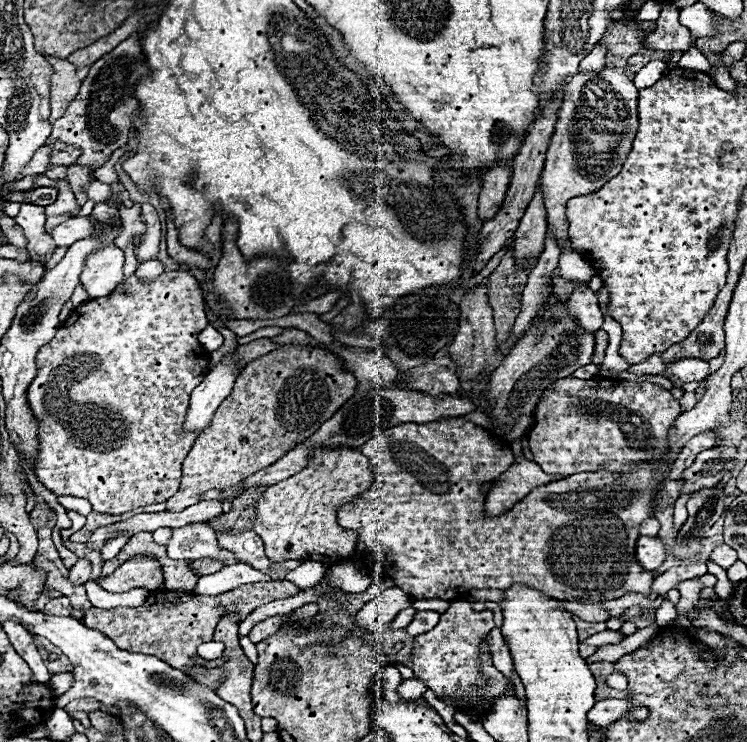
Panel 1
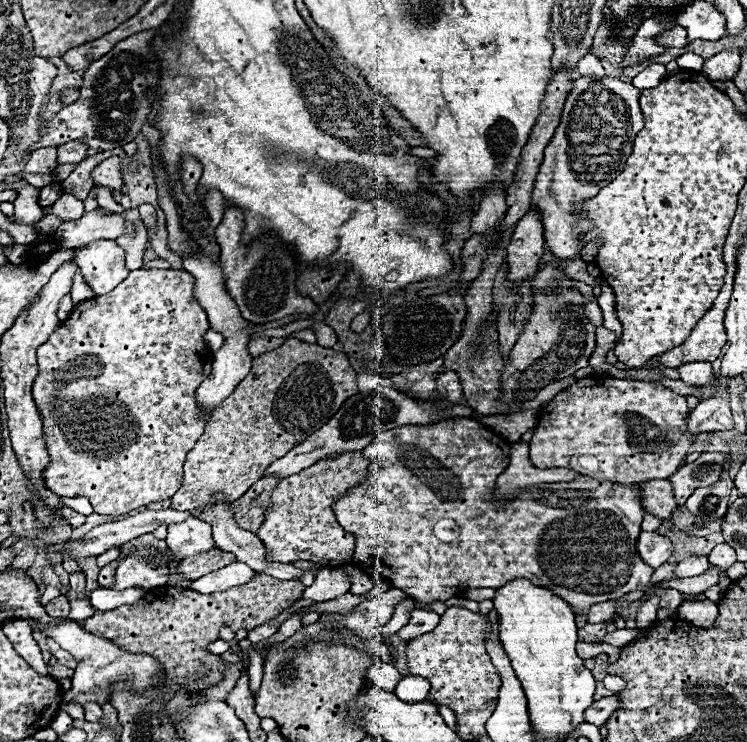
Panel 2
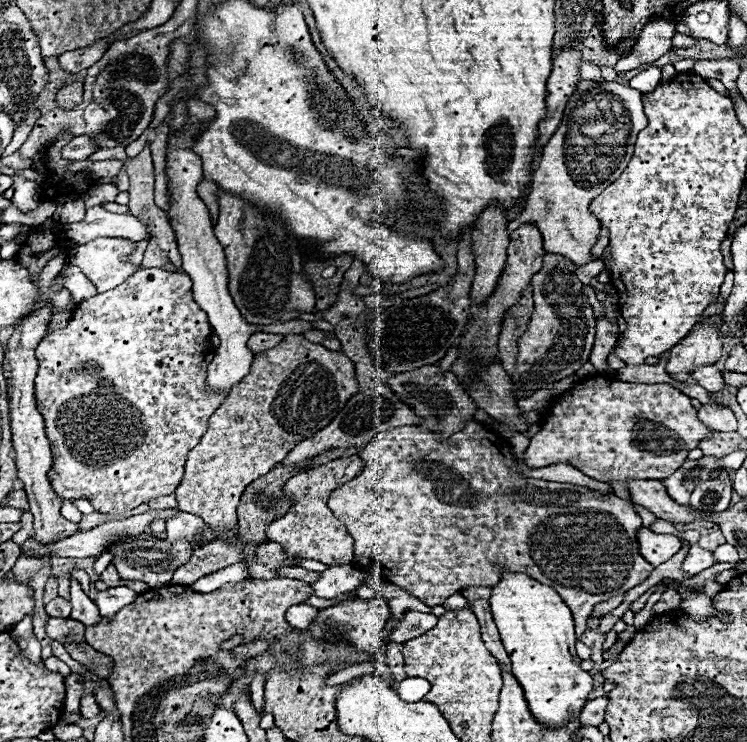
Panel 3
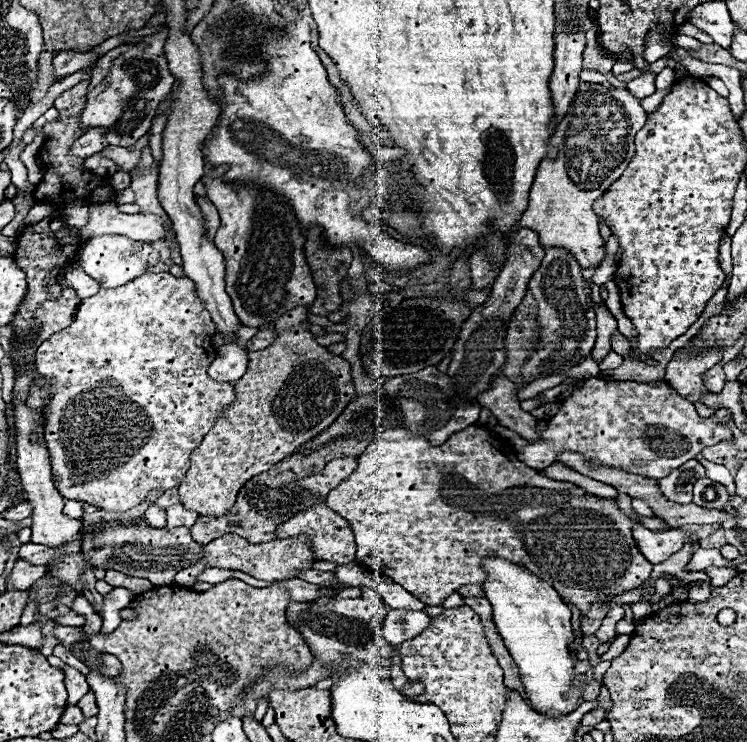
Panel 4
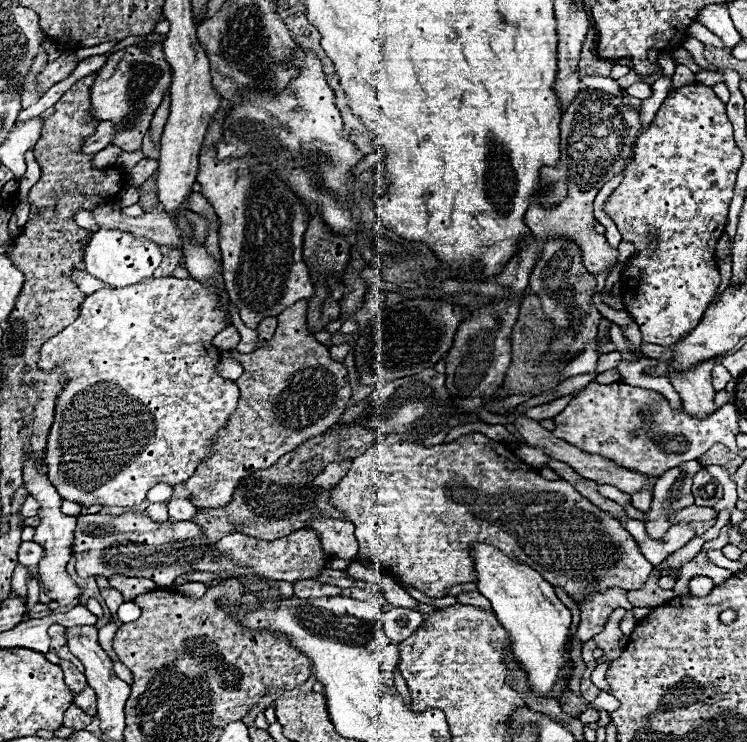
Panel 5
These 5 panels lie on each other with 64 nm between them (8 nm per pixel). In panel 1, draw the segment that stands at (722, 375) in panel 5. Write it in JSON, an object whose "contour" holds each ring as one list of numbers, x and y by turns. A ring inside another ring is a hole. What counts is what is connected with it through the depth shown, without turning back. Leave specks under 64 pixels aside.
{"contour":[[682,358,674,362,666,362,666,374,676,376,680,382,702,382,708,378,708,362,698,358]]}

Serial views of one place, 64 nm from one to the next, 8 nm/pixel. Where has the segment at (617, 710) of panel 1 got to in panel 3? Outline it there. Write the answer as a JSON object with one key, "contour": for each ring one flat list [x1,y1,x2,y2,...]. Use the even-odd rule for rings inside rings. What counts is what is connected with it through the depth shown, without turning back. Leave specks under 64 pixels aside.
{"contour":[[596,698,590,700,584,710,580,712,580,722,584,726,600,726,604,722,604,714,606,714,606,706,608,706,608,698]]}

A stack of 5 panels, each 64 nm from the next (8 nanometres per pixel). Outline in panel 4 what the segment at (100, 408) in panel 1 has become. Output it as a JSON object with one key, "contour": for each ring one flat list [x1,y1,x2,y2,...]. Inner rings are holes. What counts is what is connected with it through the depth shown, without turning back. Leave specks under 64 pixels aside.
{"contour":[[148,270,142,276,134,278,132,282,124,284,124,286,110,288,110,290,98,290,98,294,94,294,92,298,82,300,78,310,76,310,74,322,68,328,52,334,48,340,44,340,38,346,38,350,36,350,38,376,50,380,50,384,48,384,50,402,44,410,44,416,46,416,44,438,46,438,46,444,48,444,50,458,52,458,54,486,58,488,58,492,66,500,88,502,88,504,94,504,100,510,126,512,126,510,138,506,140,502,144,502,152,490,166,492,166,490,170,490,170,488,174,488,182,482,184,474,188,472,192,450,198,448,204,434,210,432,210,428,216,422,218,412,228,408,234,400,232,384,214,382,206,374,208,366,216,358,216,348,212,344,214,334,216,334,216,324,212,322,208,310,204,310,204,304,196,296,196,288,194,288,194,282,190,278,186,278,186,276,178,278,178,276,172,276,170,272,150,272]]}

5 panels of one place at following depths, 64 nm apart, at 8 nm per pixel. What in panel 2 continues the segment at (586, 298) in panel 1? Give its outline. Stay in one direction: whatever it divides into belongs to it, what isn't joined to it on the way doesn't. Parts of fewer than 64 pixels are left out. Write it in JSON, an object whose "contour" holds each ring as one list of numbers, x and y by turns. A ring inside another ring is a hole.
{"contour":[[596,298,584,302,584,316,586,316,586,320,588,320,590,324,602,326,602,312,600,312,600,306,598,306]]}

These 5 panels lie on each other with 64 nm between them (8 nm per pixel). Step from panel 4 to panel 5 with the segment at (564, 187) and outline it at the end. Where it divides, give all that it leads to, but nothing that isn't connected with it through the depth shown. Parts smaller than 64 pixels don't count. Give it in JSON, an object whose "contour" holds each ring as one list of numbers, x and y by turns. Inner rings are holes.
{"contour":[[594,88,582,90,562,114,560,164,554,168,544,166,540,172,542,186,552,186,558,180,564,180,568,184,568,194,560,204,548,206,548,208,542,206,536,198,532,198,532,204,524,218,524,224,532,230,536,240,548,240,552,236,572,240,580,248,584,266,592,274,612,268,618,258,618,250,610,248,606,244,606,238,594,232,596,220,592,212,592,202,600,192,600,188,608,180,618,176,626,166,626,160,630,158,630,152,632,152,634,138,640,132,640,128,642,128,640,112,636,112,636,108,632,108,630,104,624,104,624,94,610,96]]}

